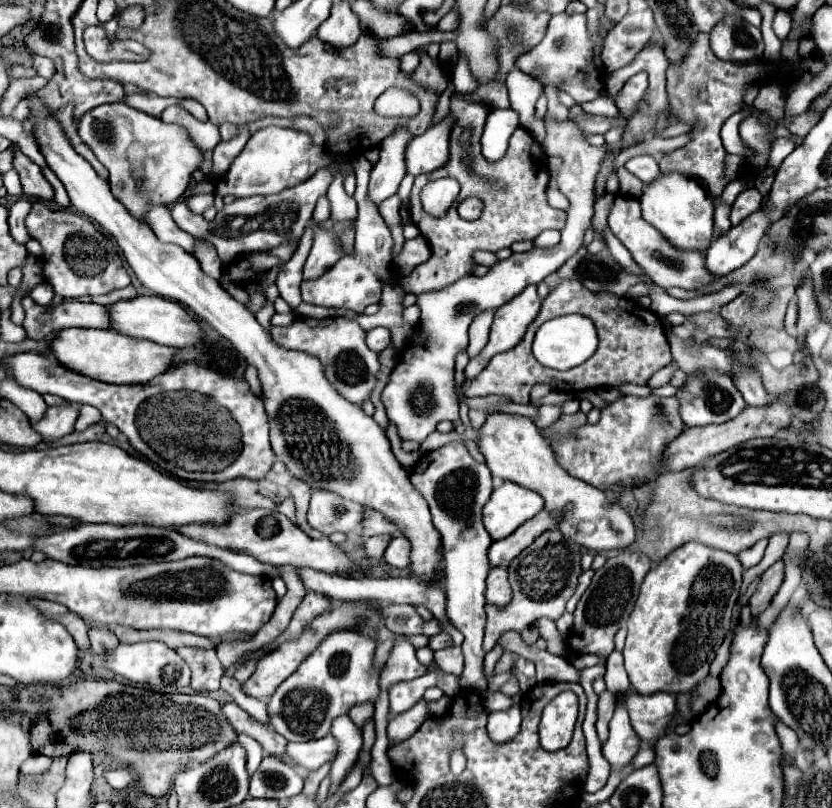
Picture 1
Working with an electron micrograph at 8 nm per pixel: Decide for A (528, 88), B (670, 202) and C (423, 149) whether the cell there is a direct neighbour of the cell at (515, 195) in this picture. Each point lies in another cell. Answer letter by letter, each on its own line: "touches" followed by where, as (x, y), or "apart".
A: touches (531, 134)
B: apart
C: touches (449, 149)

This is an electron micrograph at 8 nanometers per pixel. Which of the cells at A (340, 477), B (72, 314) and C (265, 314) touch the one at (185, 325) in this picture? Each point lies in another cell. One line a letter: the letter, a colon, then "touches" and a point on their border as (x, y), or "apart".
A: touches (170, 300)
B: touches (107, 316)
C: apart

